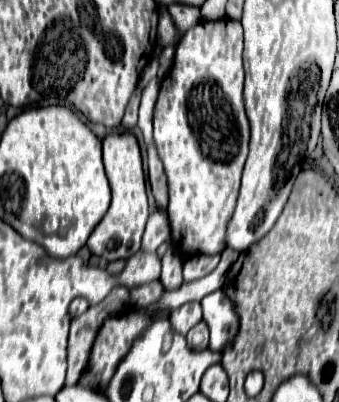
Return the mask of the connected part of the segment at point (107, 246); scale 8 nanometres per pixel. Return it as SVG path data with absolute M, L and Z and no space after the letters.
M108 134L104 138L104 168L112 188L112 204L100 224L90 234L88 248L92 254L100 254L108 260L130 258L140 250L140 240L148 220L146 178L142 170L138 140L134 138L134 134Z

